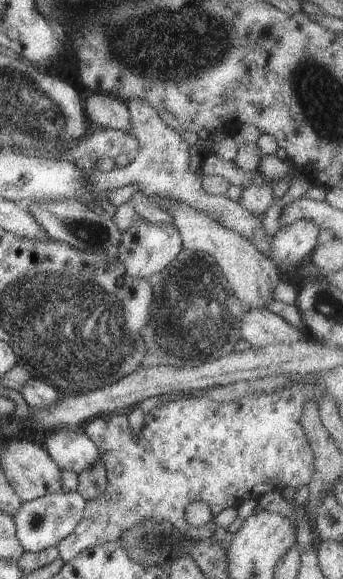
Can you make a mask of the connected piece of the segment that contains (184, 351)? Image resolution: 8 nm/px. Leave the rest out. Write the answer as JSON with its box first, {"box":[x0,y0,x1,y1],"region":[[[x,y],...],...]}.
{"box":[142,248,250,366],"region":[[[183,248],[161,272],[148,280],[154,289],[154,301],[149,324],[143,328],[148,351],[142,366],[201,366],[230,353],[241,340],[241,318],[250,307],[235,296],[227,276],[213,256]]]}

